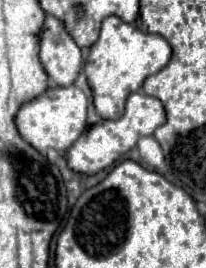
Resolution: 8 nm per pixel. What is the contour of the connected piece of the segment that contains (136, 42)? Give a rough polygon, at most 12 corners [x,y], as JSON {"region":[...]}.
{"region":[[122,18],[102,22],[84,72],[116,120],[172,48]]}

